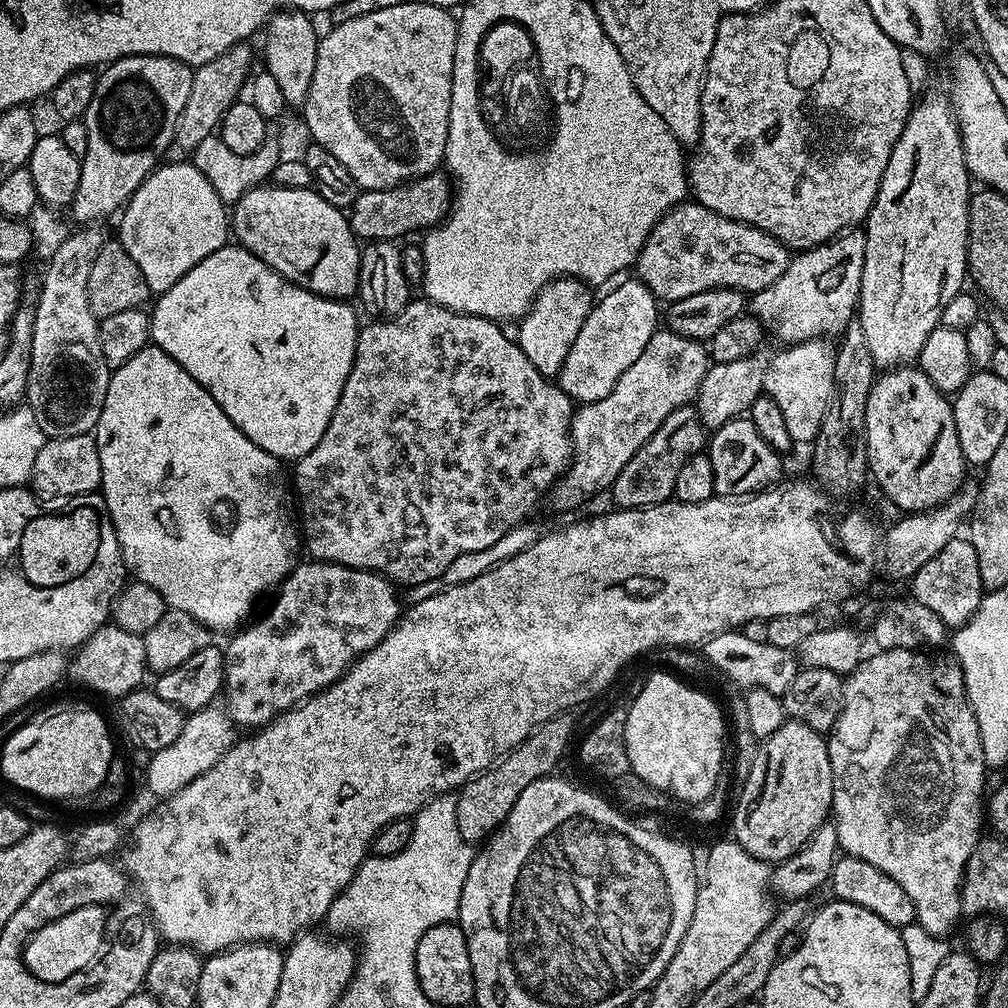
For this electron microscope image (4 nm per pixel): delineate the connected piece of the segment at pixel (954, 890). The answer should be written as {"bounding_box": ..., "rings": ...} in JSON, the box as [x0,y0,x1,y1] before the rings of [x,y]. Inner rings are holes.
{"bounding_box":[827,649,986,938],"rings":[[[890,649],[888,651],[873,651],[867,658],[861,660],[859,666],[847,676],[843,677],[844,689],[842,690],[842,710],[838,714],[838,722],[832,727],[830,735],[827,737],[828,753],[830,754],[830,766],[832,767],[832,810],[831,815],[834,817],[834,823],[838,830],[838,842],[840,843],[840,852],[853,856],[854,858],[862,858],[862,862],[870,862],[870,866],[878,866],[878,870],[882,870],[882,874],[890,874],[890,878],[894,878],[894,882],[898,882],[898,886],[902,886],[902,890],[906,890],[906,894],[910,894],[910,902],[914,902],[914,910],[916,911],[915,923],[922,926],[922,930],[926,930],[926,934],[934,934],[935,936],[944,938],[949,934],[948,931],[955,926],[959,920],[962,920],[960,910],[960,883],[964,881],[964,867],[970,858],[970,854],[974,850],[974,846],[981,840],[982,831],[980,832],[980,823],[983,825],[986,820],[986,788],[984,792],[984,772],[986,773],[986,765],[984,755],[982,754],[982,738],[978,738],[978,722],[972,713],[972,707],[968,705],[968,695],[964,689],[964,675],[959,664],[955,659],[944,656],[927,656],[929,654],[924,650],[908,649]]]}

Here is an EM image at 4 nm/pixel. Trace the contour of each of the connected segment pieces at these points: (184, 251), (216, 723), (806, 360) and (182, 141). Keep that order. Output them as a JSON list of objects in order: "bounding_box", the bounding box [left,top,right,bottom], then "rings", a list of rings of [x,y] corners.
[{"bounding_box":[118,163,230,293],"rings":[[[161,163],[138,186],[119,213],[118,243],[142,270],[149,293],[170,290],[182,274],[190,274],[202,258],[214,254],[230,240],[230,212],[214,186],[195,164]]]},{"bounding_box":[148,702,238,798],"rings":[[[213,702],[207,704],[202,710],[190,712],[185,715],[182,734],[170,742],[162,750],[151,753],[148,764],[148,788],[156,795],[156,798],[167,798],[173,796],[184,786],[190,786],[198,774],[206,774],[214,762],[226,754],[238,739],[238,732],[228,716],[228,709],[223,703]]]},{"bounding_box":[764,339,836,443],"rings":[[[827,339],[803,340],[800,344],[781,347],[781,352],[774,355],[768,361],[768,369],[764,372],[764,392],[778,407],[782,409],[782,415],[786,417],[786,426],[790,430],[790,438],[793,442],[813,443],[816,435],[820,433],[820,427],[824,416],[828,412],[828,403],[832,401],[834,386],[834,358],[836,357],[833,345]]]},{"bounding_box":[175,43,252,154],"rings":[[[247,43],[236,44],[226,50],[218,58],[199,65],[193,71],[190,98],[186,98],[186,106],[182,106],[182,114],[176,127],[175,151],[191,154],[195,152],[198,142],[213,135],[219,129],[220,120],[231,104],[235,104],[249,79],[248,67],[252,64],[252,52]]]}]

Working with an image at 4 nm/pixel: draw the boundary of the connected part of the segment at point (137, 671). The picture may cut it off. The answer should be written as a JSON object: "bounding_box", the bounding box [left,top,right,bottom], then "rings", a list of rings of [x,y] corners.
{"bounding_box":[66,622,150,698],"rings":[[[114,622],[103,624],[102,627],[85,644],[75,649],[76,657],[69,659],[66,672],[80,684],[85,684],[92,692],[101,692],[104,696],[119,698],[136,691],[145,683],[144,675],[150,669],[146,662],[146,646],[143,636],[130,634],[130,630],[122,630]]]}

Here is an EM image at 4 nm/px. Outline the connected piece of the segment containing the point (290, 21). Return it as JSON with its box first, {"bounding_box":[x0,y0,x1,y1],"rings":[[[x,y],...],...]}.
{"bounding_box":[264,9,319,109],"rings":[[[291,9],[279,12],[271,17],[264,27],[264,64],[278,86],[281,87],[283,100],[287,107],[301,109],[308,96],[310,80],[314,74],[314,62],[317,61],[319,33],[316,32],[307,13]]]}

